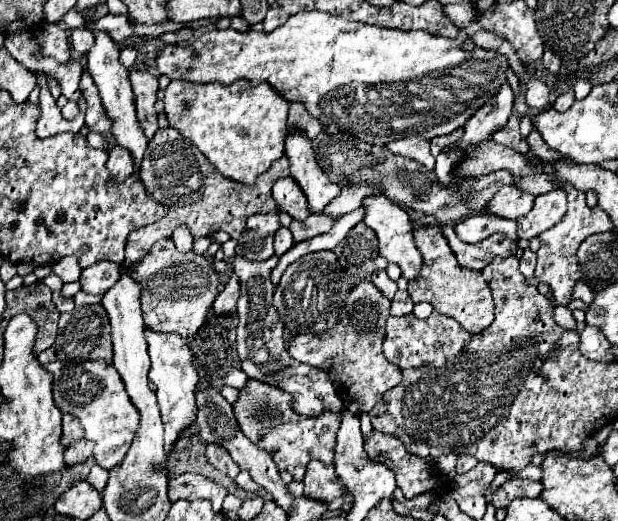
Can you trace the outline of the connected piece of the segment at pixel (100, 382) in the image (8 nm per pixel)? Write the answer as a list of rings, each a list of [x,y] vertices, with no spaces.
[[[101,359],[75,363],[75,361],[53,361],[45,369],[53,375],[53,399],[63,413],[71,413],[81,421],[85,439],[95,443],[93,457],[103,469],[113,469],[121,465],[137,429],[139,429],[139,411],[129,401],[125,385],[111,363]]]

